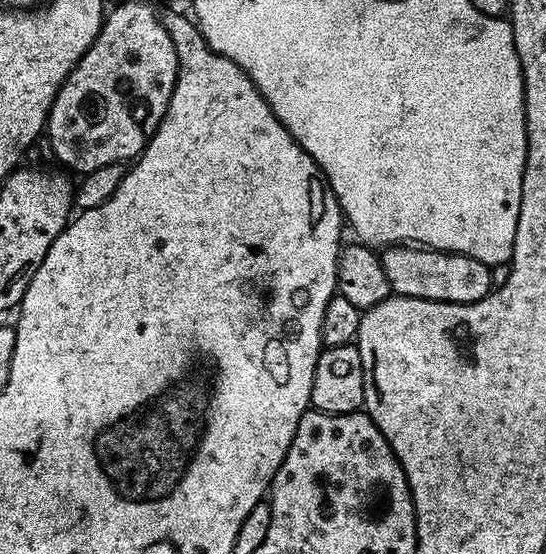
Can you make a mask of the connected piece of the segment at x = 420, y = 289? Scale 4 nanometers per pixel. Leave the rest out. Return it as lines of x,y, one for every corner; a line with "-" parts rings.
396,244
381,253
384,278
388,278
390,291
396,296
424,298
436,302
471,304
480,302
492,290
490,284
491,265
476,262
455,252
437,252
435,248
424,248
413,244

